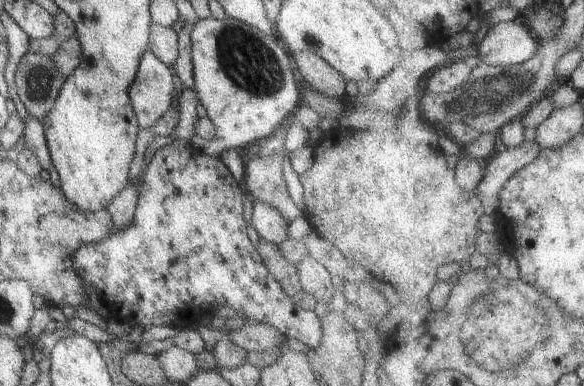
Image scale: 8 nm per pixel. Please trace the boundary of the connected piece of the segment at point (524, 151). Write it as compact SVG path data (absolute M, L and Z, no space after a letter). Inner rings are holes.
M523 142L515 148L505 148L497 153L487 165L486 177L475 191L482 200L486 214L493 216L499 212L500 196L505 183L517 172L531 164L542 151L540 142Z

